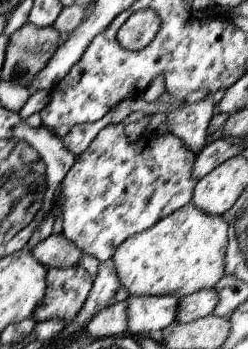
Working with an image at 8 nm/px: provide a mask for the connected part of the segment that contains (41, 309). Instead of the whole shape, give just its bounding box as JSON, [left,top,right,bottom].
[32,264,95,325]

